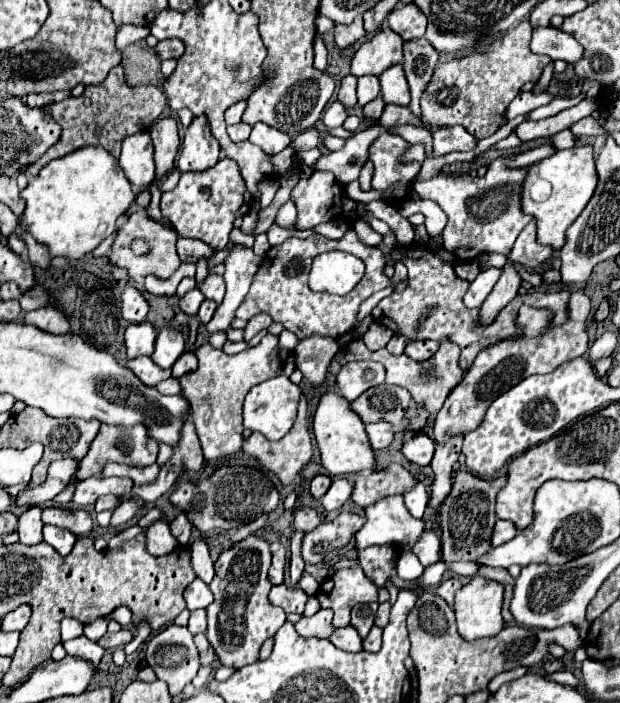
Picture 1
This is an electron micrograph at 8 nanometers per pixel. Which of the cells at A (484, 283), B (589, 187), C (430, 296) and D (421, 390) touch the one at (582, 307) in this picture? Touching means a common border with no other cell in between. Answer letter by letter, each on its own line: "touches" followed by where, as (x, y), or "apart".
A: apart
B: apart
C: touches (521, 329)
D: touches (449, 394)

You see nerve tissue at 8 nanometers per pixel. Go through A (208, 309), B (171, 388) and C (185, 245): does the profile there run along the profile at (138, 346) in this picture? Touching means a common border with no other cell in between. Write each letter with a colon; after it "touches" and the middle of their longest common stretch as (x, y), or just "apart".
A: apart
B: apart
C: apart

